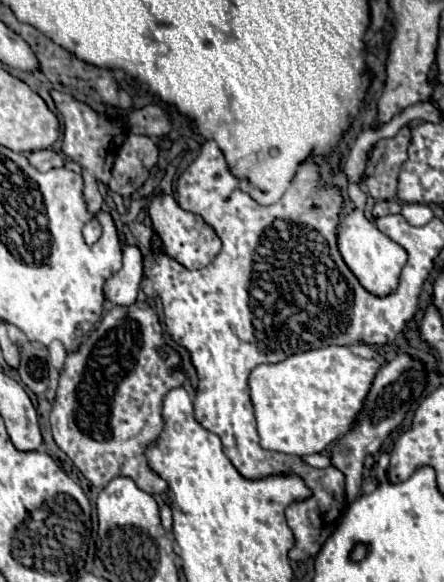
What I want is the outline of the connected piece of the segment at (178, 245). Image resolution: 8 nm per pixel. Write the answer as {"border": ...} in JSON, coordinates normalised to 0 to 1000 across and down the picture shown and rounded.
{"border":[[[385,335],[349,338],[336,352],[336,373],[345,383],[349,404],[363,411],[367,431],[421,462],[453,462],[471,455],[484,445],[489,431],[498,431],[498,411],[489,411],[489,400],[480,397],[480,390],[471,390],[462,376],[453,376],[453,369],[412,363]]]}

